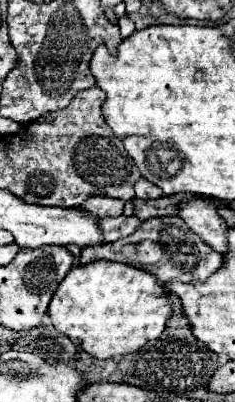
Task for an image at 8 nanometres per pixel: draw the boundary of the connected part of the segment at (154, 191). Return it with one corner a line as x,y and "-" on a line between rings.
139,179
135,185
135,197
139,197
139,199
157,199
161,195
163,195
163,191
157,185
149,183
147,179

